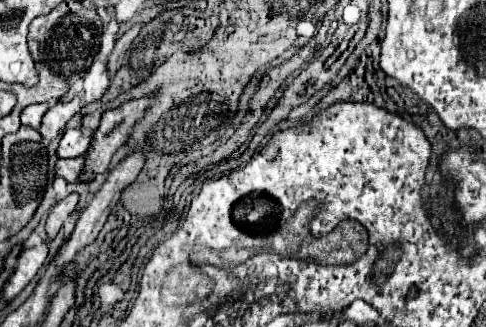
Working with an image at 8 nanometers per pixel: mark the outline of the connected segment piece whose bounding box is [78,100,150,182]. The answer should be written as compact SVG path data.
M138 100L138 104L124 104L122 108L102 114L100 128L92 134L84 168L78 176L80 182L92 182L98 174L104 174L108 170L112 156L122 144L126 144L134 120L138 120L138 116L142 116L142 108L148 106L150 104L146 104L146 100Z

